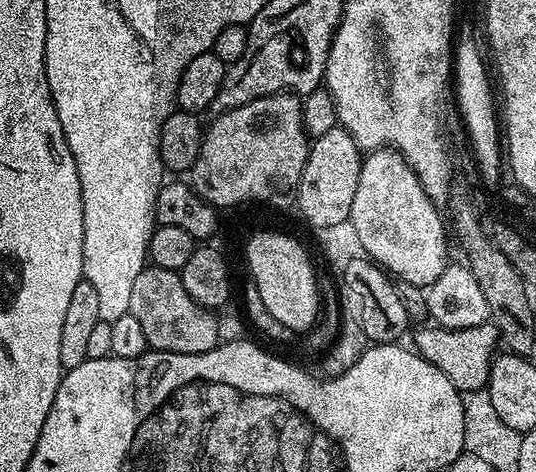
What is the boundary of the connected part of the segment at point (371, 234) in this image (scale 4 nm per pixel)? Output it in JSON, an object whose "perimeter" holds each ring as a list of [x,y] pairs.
{"perimeter":[[[379,149],[363,158],[349,221],[356,227],[363,252],[395,280],[425,289],[448,266],[448,227],[442,224],[443,212],[434,207],[435,200],[428,197],[414,170],[397,151]]]}

